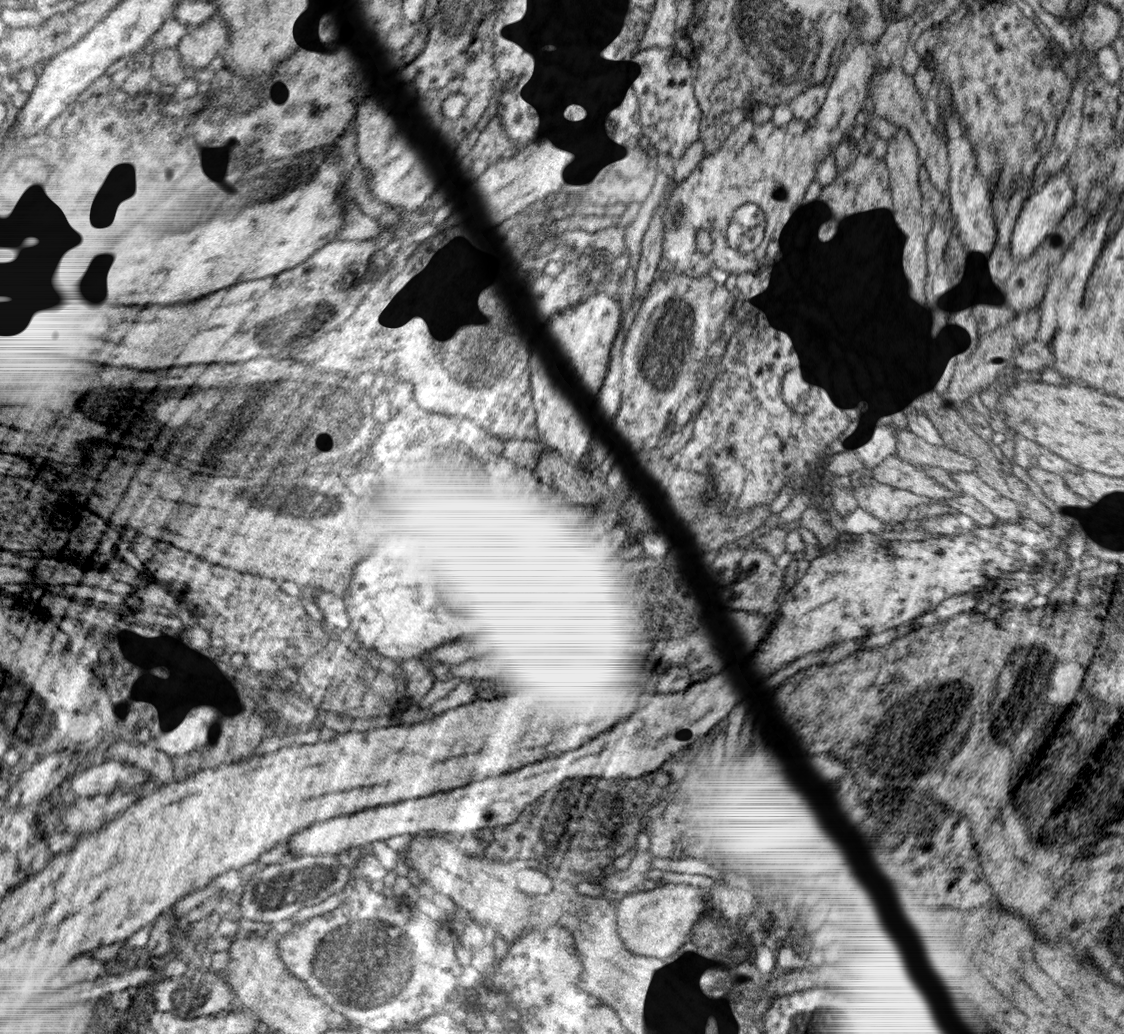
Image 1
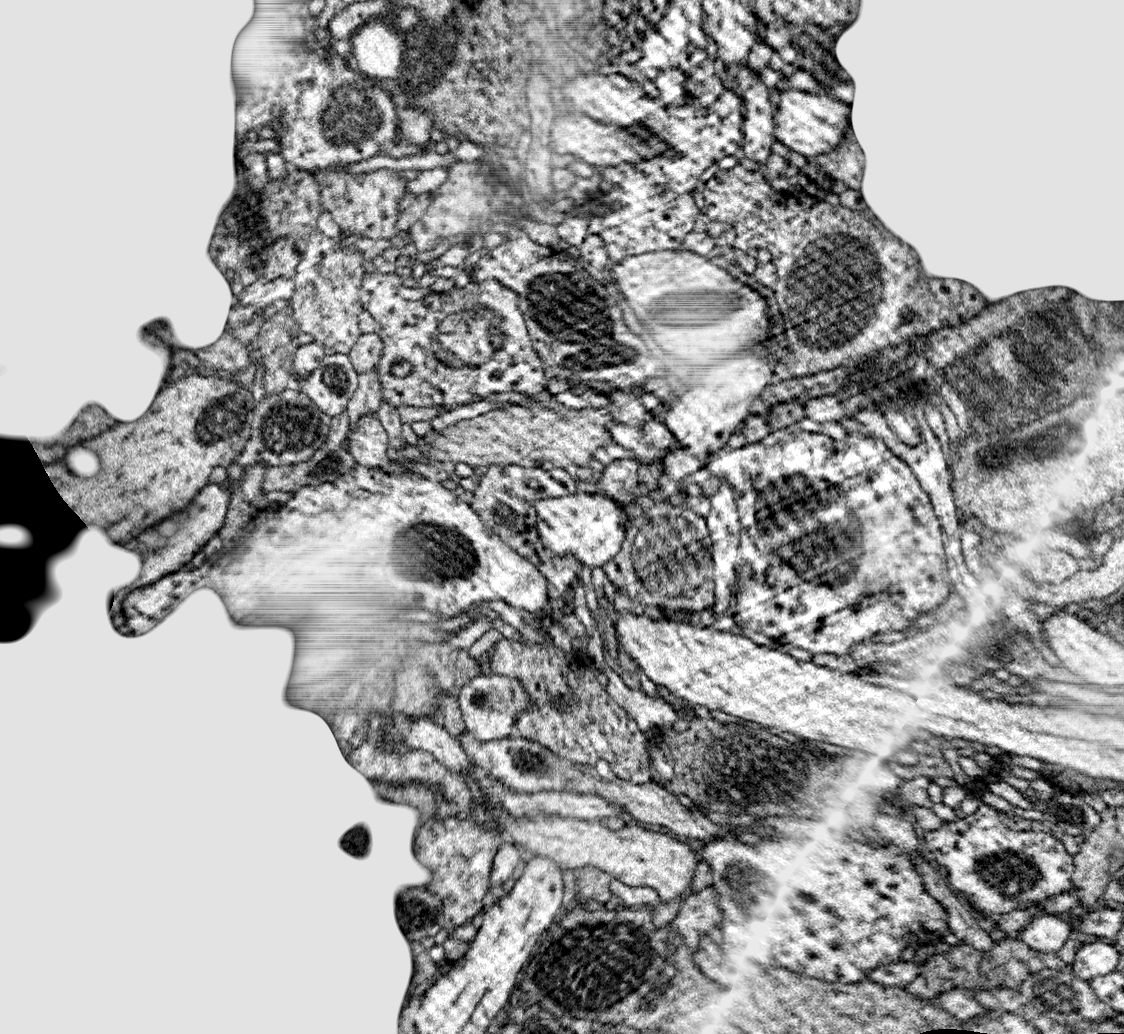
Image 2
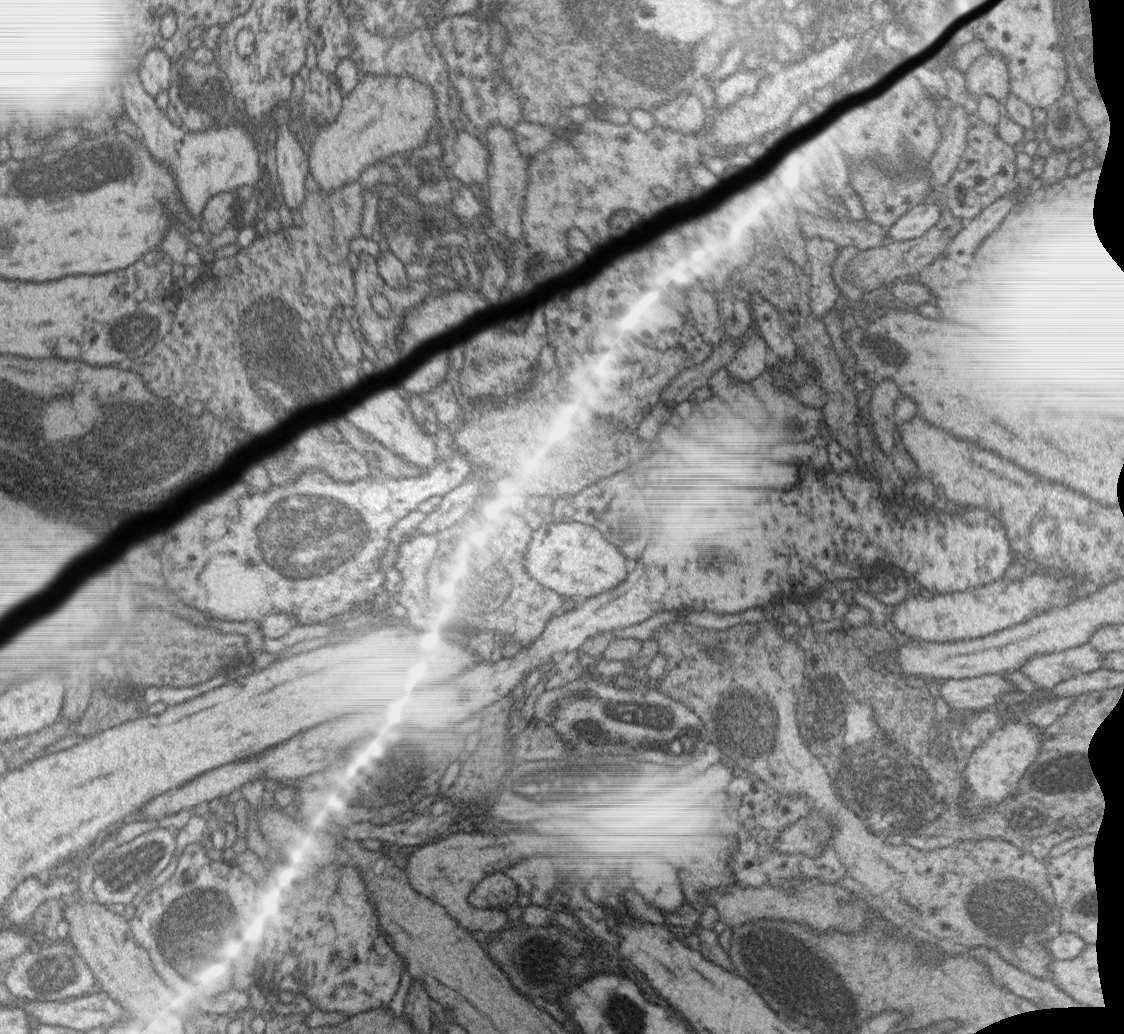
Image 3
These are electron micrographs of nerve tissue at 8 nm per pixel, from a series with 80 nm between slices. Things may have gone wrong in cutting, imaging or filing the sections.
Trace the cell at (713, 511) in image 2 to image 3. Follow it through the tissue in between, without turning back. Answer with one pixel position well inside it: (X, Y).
(414, 555)

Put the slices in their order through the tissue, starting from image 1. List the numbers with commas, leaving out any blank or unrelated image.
1, 3, 2

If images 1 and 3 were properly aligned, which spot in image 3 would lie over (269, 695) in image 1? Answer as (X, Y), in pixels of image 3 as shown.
(88, 678)

